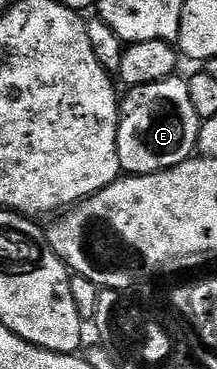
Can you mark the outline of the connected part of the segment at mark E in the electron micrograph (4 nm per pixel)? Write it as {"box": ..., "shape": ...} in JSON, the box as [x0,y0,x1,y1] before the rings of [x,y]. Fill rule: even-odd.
{"box":[116,75,200,177],"shape":[[[175,75],[160,83],[135,85],[130,93],[121,98],[118,115],[118,134],[116,135],[116,151],[120,155],[120,167],[123,174],[132,177],[143,177],[159,173],[165,169],[176,167],[195,156],[198,148],[198,126],[200,119],[196,115],[196,107],[192,107],[192,99],[188,95],[188,80],[185,76]]]}

